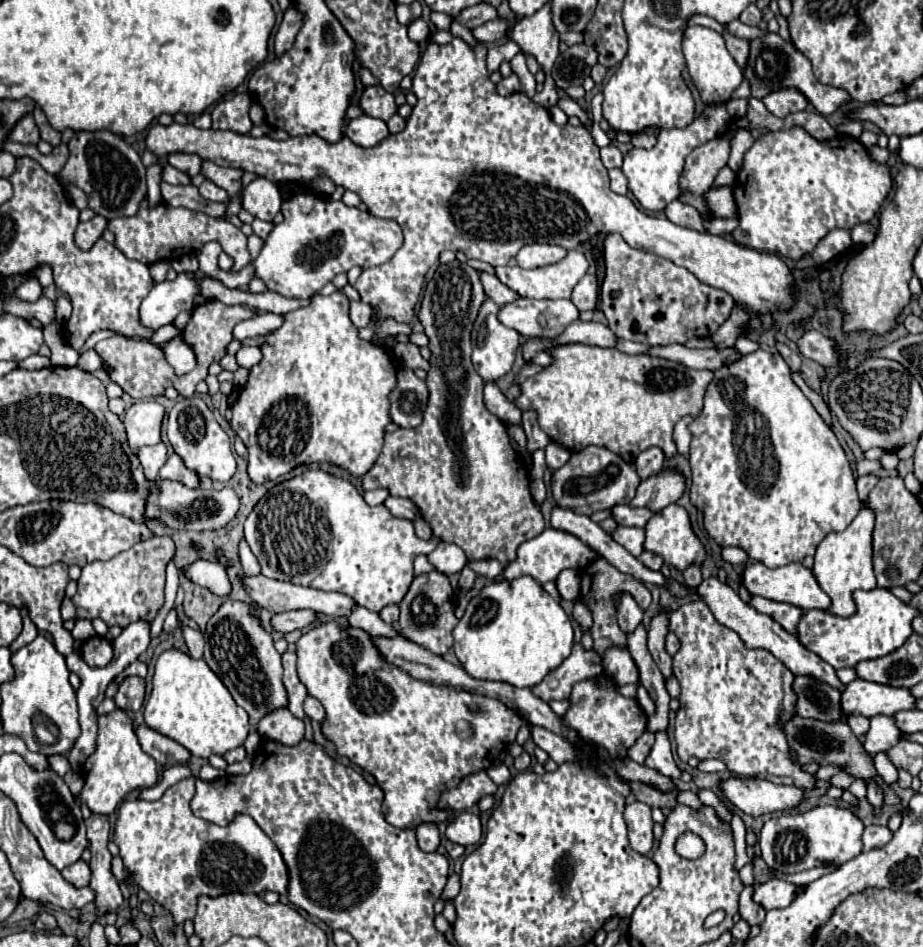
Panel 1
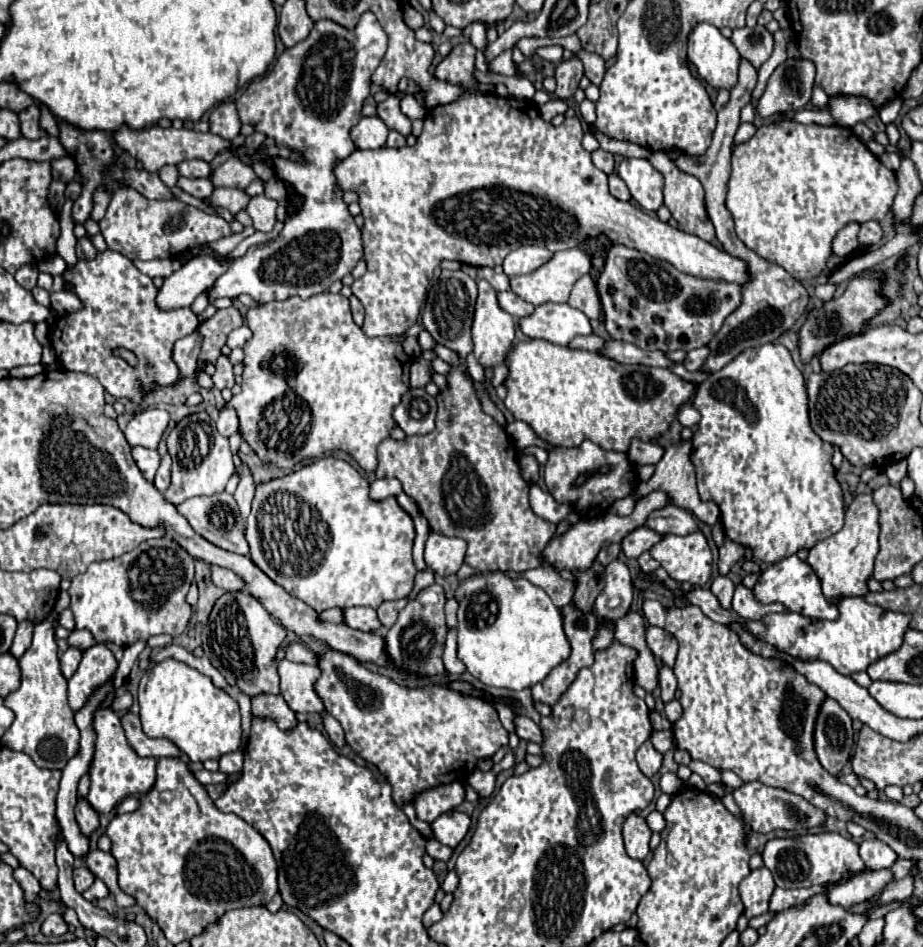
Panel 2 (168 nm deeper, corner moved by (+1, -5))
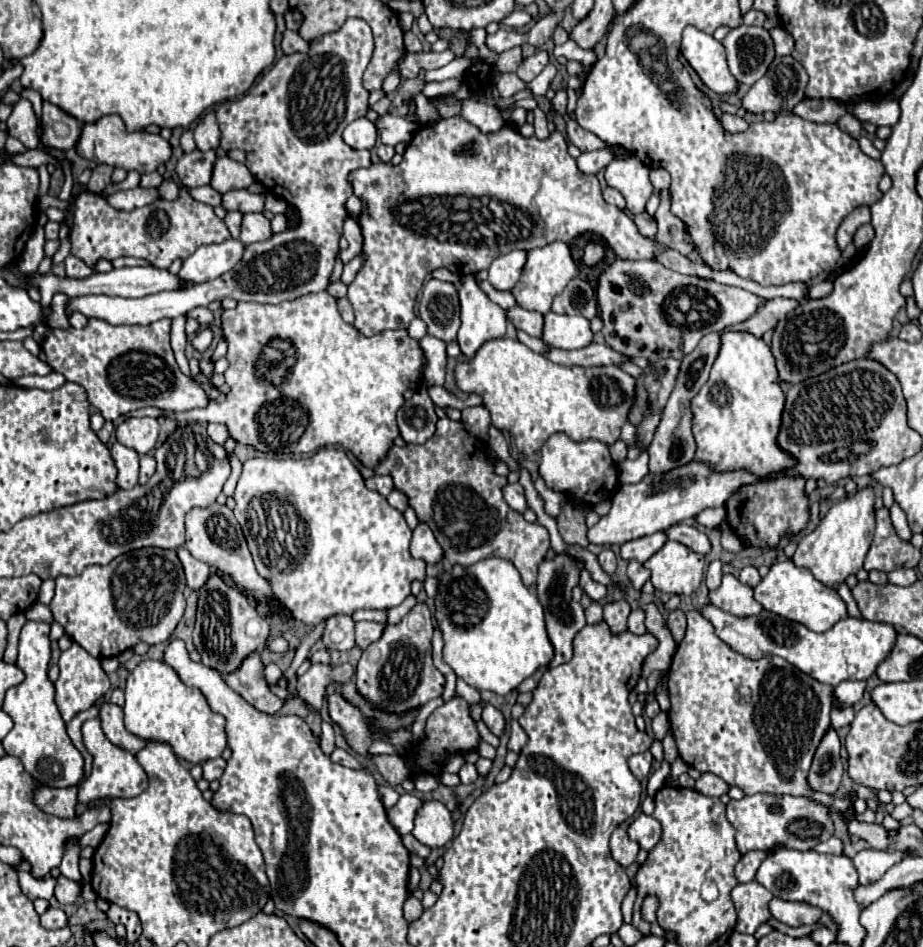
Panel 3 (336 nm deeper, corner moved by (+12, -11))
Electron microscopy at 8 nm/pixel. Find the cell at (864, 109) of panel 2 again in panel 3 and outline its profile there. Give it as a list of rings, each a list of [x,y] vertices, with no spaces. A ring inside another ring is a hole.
[[[880,99],[880,101],[860,101],[852,107],[852,115],[860,123],[872,123],[876,127],[880,125],[896,125],[900,117],[898,101],[894,99]]]

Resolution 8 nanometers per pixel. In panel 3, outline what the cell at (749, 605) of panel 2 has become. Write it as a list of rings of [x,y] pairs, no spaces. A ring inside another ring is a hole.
[[[734,575],[722,577],[722,585],[710,591],[710,603],[734,617],[750,617],[764,611],[764,607],[754,601],[752,589],[742,585]]]

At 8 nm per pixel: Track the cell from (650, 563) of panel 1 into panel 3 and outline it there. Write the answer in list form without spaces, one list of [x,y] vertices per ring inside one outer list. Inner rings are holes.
[[[630,561],[628,563],[628,577],[636,589],[642,589],[642,585],[650,579],[650,571],[646,571],[646,567],[642,563]]]

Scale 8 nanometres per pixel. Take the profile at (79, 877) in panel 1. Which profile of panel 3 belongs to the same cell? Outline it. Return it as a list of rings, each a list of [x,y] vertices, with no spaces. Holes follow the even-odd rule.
[[[60,875],[54,895],[56,895],[56,899],[60,903],[74,903],[78,899],[78,895],[80,895],[80,883],[72,881],[72,879],[66,879],[64,875]]]

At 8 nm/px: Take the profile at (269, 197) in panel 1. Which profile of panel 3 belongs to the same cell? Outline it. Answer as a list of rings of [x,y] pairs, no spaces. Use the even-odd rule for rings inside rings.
[[[246,213],[242,219],[242,235],[240,241],[244,245],[256,243],[256,241],[266,241],[272,235],[270,231],[270,221],[264,217],[264,213]]]

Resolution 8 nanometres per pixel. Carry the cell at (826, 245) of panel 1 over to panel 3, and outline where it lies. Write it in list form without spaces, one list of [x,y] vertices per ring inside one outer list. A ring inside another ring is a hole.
[[[858,207],[854,209],[838,227],[836,231],[836,245],[840,251],[844,251],[848,247],[848,243],[852,243],[852,237],[854,237],[854,231],[862,225],[862,223],[868,223],[870,221],[870,209],[868,207]]]

